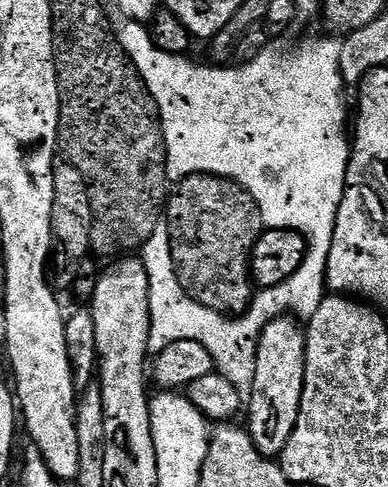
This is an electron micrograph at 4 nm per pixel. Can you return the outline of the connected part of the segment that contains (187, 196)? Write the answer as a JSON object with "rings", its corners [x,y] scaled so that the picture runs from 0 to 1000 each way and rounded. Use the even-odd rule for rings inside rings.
{"rings":[[[505,357],[448,380],[425,421],[428,468],[441,491],[446,546],[472,593],[518,628],[577,645],[634,641],[652,614],[647,573],[647,515],[683,474],[668,417],[619,378],[572,361]]]}

